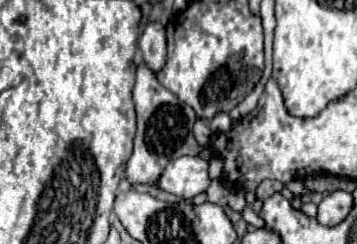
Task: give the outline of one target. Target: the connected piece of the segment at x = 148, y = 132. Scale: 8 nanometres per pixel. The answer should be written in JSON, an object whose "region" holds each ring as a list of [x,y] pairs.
{"region":[[[145,62],[137,66],[133,102],[137,110],[137,134],[135,134],[135,148],[127,162],[125,174],[131,184],[155,184],[159,180],[159,172],[163,172],[169,160],[199,154],[201,148],[193,138],[193,124],[197,116],[191,106],[183,104],[175,94],[171,94],[167,88],[159,84],[155,72]]]}

